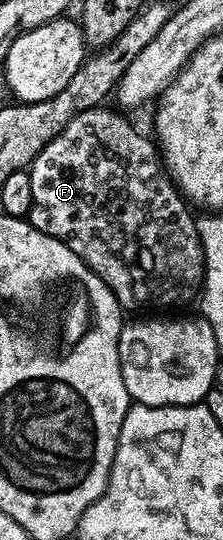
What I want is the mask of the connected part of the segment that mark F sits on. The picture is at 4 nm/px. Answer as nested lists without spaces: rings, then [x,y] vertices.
[[[100,107],[81,111],[81,115],[74,117],[69,123],[69,127],[65,127],[65,131],[61,131],[61,135],[57,135],[57,139],[53,139],[32,159],[29,166],[31,182],[33,183],[33,203],[29,214],[31,225],[37,227],[37,231],[57,239],[65,247],[69,247],[69,251],[73,251],[73,255],[80,257],[102,279],[105,287],[109,287],[109,291],[113,291],[117,303],[124,310],[143,309],[146,305],[183,305],[186,301],[193,300],[194,297],[196,300],[203,288],[205,272],[203,245],[199,242],[200,226],[197,221],[191,218],[190,211],[192,212],[192,210],[183,194],[175,188],[174,181],[167,176],[167,170],[163,168],[163,162],[157,152],[156,142],[148,134],[147,138],[145,134],[138,133],[122,117],[122,115],[124,116],[122,112],[119,112],[120,114],[114,113],[113,110],[107,108]]]

